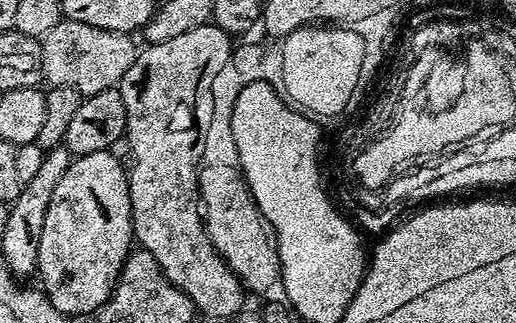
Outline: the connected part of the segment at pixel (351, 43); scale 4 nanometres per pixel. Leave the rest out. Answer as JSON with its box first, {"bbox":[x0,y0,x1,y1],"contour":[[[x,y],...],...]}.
{"bbox":[282,31,362,116],"contour":[[[298,31],[290,36],[282,53],[286,71],[285,91],[290,100],[303,101],[317,113],[340,116],[362,59],[362,43],[355,34],[336,31]]]}

